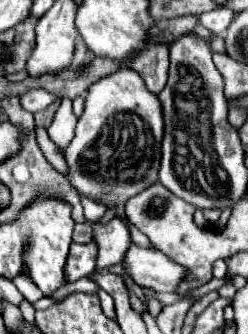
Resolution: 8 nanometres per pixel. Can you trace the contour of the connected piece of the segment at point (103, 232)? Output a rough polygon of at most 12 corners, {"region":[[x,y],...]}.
{"region":[[128,220],[94,228],[96,268],[120,264],[132,238]]}

